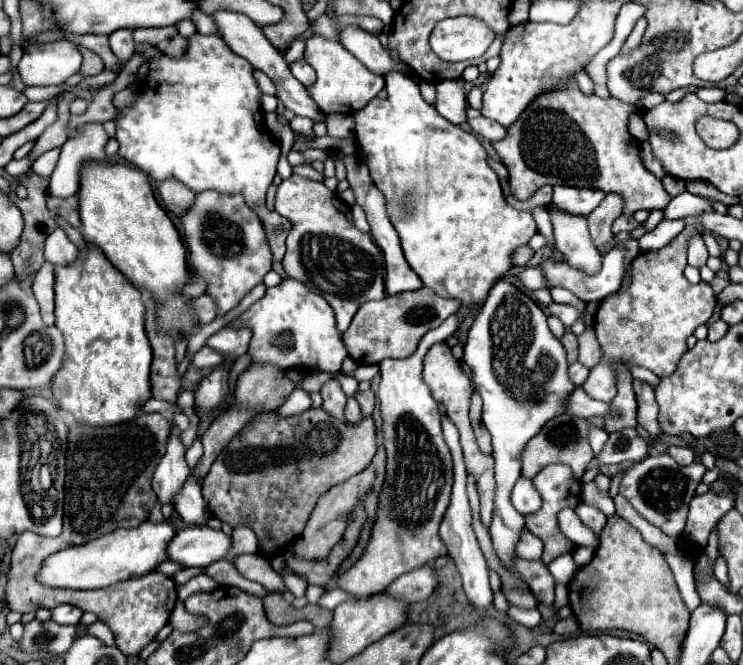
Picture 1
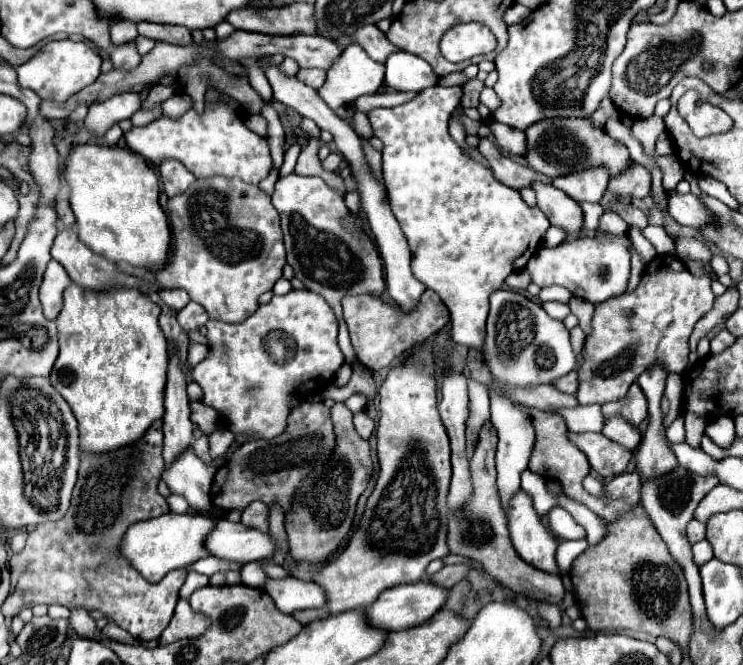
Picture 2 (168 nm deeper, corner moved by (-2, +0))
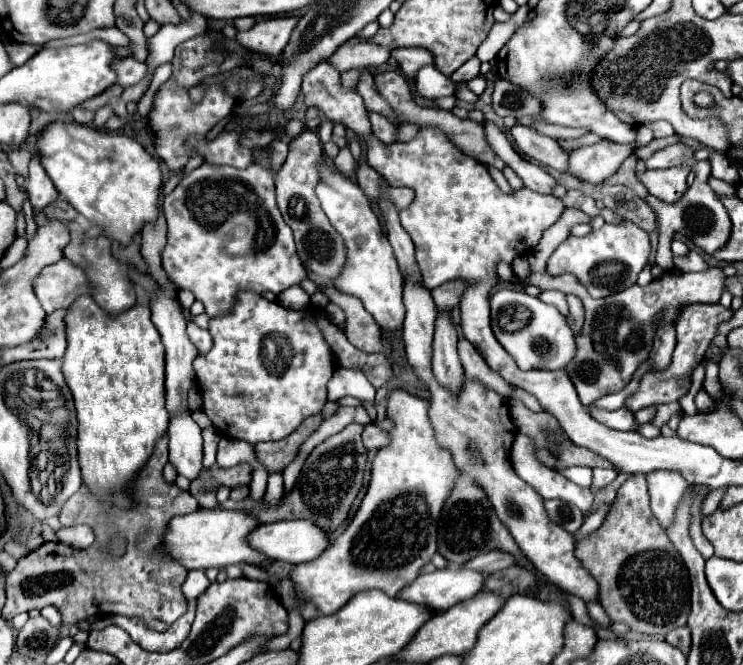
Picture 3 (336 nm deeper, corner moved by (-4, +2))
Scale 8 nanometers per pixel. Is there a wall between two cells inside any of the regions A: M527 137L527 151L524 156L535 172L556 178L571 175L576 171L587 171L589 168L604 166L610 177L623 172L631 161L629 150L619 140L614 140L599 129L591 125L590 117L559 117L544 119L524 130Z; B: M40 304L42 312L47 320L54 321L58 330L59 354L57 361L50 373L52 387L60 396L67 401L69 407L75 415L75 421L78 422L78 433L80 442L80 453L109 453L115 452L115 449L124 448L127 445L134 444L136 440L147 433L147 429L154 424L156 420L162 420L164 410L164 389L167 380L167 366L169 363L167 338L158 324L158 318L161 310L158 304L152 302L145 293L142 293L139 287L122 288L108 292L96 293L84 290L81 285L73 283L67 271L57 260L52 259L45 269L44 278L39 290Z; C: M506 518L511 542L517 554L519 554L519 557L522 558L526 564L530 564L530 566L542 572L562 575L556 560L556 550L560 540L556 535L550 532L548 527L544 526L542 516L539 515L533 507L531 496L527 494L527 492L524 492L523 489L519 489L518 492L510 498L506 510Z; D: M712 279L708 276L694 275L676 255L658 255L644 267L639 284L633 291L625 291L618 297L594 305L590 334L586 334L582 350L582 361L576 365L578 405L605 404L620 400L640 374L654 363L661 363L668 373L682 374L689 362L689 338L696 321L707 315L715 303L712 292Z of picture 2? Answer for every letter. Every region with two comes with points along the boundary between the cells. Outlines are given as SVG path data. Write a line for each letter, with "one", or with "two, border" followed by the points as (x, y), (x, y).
A: one
B: two, border (72, 283), (64, 290), (62, 306), (54, 321)
C: one
D: one

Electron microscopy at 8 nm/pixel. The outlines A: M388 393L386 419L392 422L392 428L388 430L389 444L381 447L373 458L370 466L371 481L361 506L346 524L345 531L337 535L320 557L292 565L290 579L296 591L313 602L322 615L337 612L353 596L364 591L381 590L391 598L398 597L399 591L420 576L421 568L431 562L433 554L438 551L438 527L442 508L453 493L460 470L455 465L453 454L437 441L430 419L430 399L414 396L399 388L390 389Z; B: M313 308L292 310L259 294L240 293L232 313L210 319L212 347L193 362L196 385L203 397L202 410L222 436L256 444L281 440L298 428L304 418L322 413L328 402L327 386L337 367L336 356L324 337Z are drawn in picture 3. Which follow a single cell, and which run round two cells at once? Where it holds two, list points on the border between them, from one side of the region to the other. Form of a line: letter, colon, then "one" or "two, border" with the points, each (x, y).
A: one
B: one

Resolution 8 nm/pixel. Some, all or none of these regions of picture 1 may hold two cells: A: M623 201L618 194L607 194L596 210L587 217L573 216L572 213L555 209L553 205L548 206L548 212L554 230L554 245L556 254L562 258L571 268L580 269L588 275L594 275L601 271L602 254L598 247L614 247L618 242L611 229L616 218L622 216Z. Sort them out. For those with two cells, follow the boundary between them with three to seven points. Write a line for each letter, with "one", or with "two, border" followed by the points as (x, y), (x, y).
A: two, border (586, 217), (591, 241), (597, 247)

